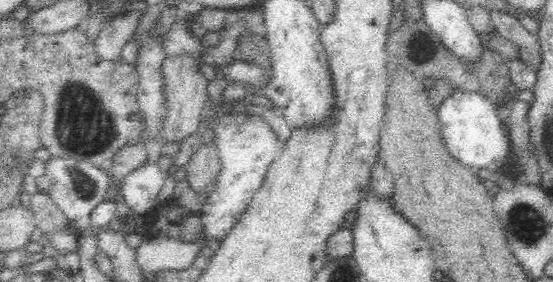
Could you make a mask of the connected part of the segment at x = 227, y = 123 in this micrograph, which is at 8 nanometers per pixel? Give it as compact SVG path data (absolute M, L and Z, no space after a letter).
M232 114L212 117L210 126L214 130L214 139L218 143L218 155L222 159L222 170L213 183L214 189L207 193L202 201L203 208L198 210L202 230L194 238L194 242L204 246L208 240L223 239L230 232L231 226L243 213L247 202L254 196L264 180L268 165L275 159L276 150L282 150L282 142L276 140L272 128L262 117L243 116L242 120L234 120Z

